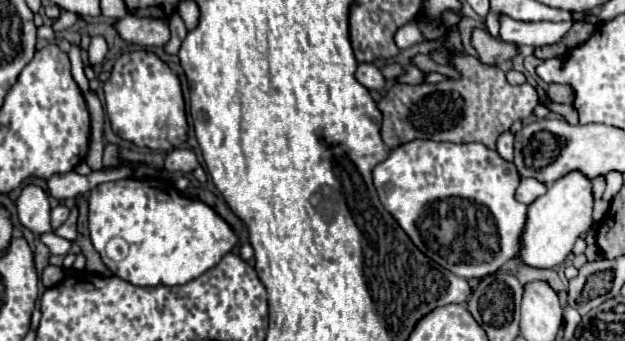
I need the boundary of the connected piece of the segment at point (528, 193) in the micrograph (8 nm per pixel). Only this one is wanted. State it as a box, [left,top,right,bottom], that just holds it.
[516,178,548,204]

